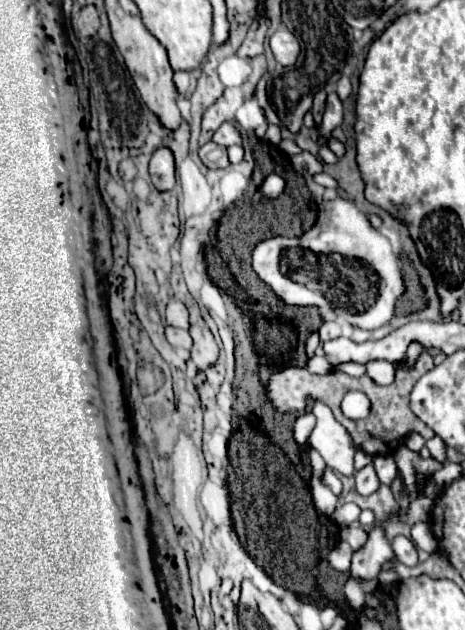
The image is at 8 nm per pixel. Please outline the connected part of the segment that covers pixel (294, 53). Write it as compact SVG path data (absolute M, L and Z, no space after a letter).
M280 26L274 36L270 38L270 48L274 52L274 58L282 66L292 66L300 54L300 44L292 32L288 32L284 26Z

